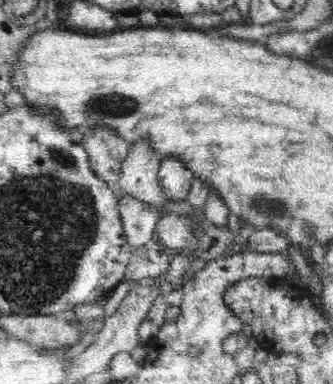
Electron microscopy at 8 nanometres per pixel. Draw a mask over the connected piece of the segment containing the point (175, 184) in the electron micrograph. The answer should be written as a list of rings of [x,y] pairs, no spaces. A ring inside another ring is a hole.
[[[166,156],[159,166],[158,180],[168,199],[185,206],[191,182],[194,175],[185,167],[185,164],[174,158]]]

